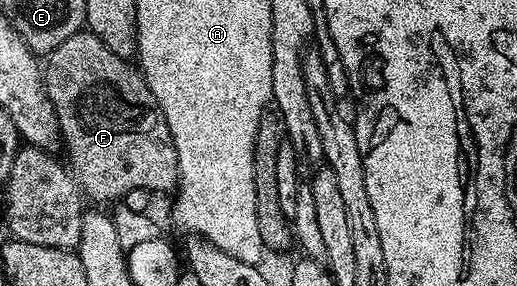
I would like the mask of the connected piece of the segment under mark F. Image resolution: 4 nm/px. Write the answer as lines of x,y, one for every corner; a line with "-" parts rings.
80,31
69,35
69,39
65,39
65,43
58,45
52,53
46,54
45,80
47,82
47,98
53,103
55,114
59,120
61,145
64,150
67,148
67,161
71,164
71,169
75,172
75,177
79,180
80,187
93,200
115,203
122,199
127,192
133,191
135,188
148,189
150,191
160,189
161,192
167,193
171,188
172,192
180,184
177,151
173,143
173,135
169,131
169,123
165,123
165,115
161,111
153,91
147,86
147,81
144,79
142,72
128,58
121,55
113,55
113,51
109,51
109,47
105,47
105,43
101,43
101,39
97,39
97,35
93,35
89,31

